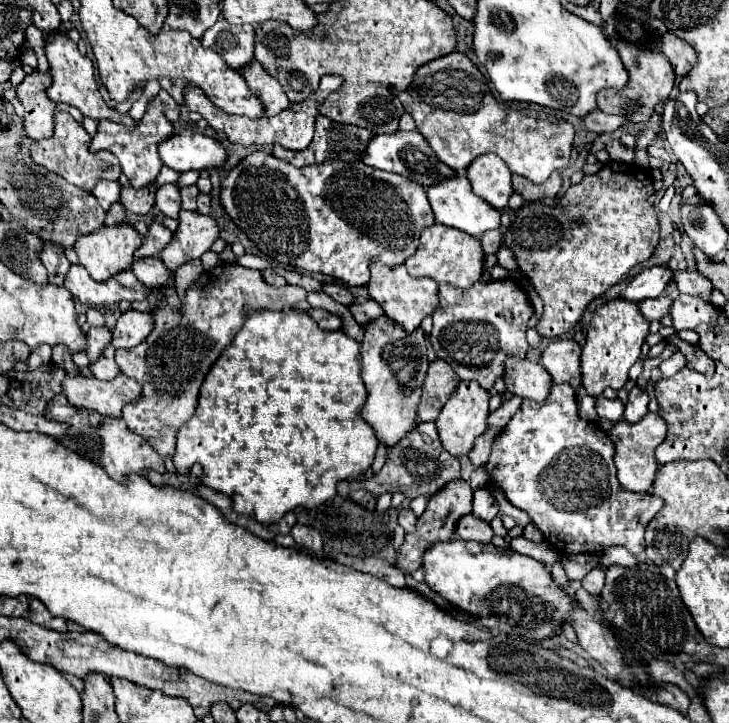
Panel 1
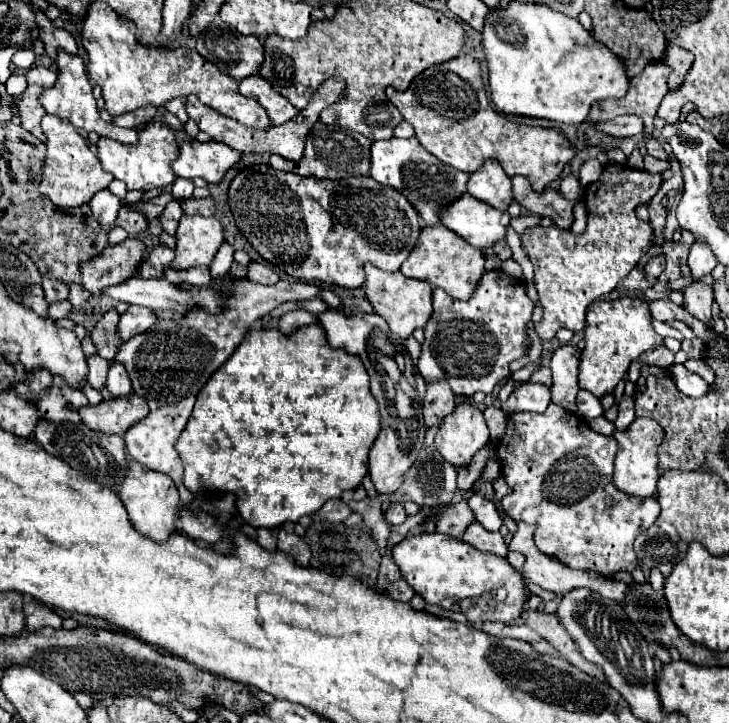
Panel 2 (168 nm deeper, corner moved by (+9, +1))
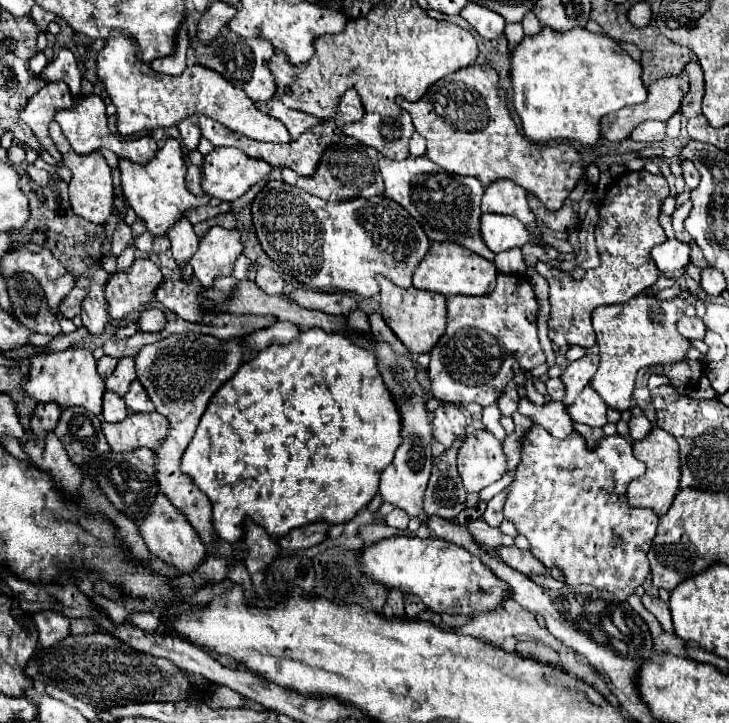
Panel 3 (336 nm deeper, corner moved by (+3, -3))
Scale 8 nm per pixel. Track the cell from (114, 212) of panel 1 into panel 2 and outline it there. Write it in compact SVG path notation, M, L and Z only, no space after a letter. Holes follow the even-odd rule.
M126 206L120 210L120 218L116 220L116 226L122 226L130 238L136 238L142 230L148 228L148 218L136 210L128 210Z

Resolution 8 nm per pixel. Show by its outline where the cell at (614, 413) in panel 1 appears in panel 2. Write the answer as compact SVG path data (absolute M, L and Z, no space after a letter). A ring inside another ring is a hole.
M580 390L576 402L578 402L578 416L586 422L600 416L600 414L604 414L600 400L594 394L588 394L588 390Z

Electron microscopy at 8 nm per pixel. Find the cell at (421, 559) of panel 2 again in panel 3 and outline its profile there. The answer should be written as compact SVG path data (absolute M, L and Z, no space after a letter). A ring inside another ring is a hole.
M394 536L380 540L374 546L362 550L360 568L368 578L378 580L386 588L400 588L404 594L416 594L436 614L478 614L496 610L510 598L506 582L494 578L494 572L478 562L474 554L454 546L452 542L440 542L440 538L416 538Z

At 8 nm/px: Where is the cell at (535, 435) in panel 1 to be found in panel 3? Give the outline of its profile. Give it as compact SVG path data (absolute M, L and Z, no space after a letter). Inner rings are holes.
M534 424L534 426L528 430L528 434L522 438L522 460L520 460L520 464L518 464L518 468L516 468L516 476L514 476L512 484L508 486L510 494L506 496L506 502L504 502L504 518L512 520L514 526L516 526L516 530L518 530L522 536L528 538L528 542L530 542L530 552L534 554L534 558L540 558L540 562L542 562L548 570L558 568L558 570L564 572L564 578L566 578L566 584L568 584L568 586L590 584L590 586L594 586L594 588L612 592L618 600L626 600L630 594L634 594L634 590L636 590L638 586L644 584L644 580L646 580L648 574L650 574L650 566L648 566L646 554L648 554L648 550L650 550L650 546L652 546L652 540L654 540L656 528L658 528L658 520L660 520L650 508L632 508L632 506L628 504L628 500L626 500L626 486L630 484L630 480L642 476L644 470L646 470L644 464L638 462L638 460L634 458L634 454L632 454L632 444L630 444L626 438L618 436L618 434L616 434L616 436L604 436L602 440L598 440L598 442L592 446L592 444L588 444L588 440L586 440L582 434L578 434L578 432L570 434L570 438L554 438L548 430L542 430L542 426L536 426L536 424Z

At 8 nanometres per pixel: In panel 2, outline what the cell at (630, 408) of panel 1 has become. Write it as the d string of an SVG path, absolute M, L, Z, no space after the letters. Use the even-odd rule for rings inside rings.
M624 394L622 400L620 400L620 406L618 406L618 418L614 422L616 430L626 430L626 426L632 424L634 418L636 418L636 414L634 414L634 398Z

